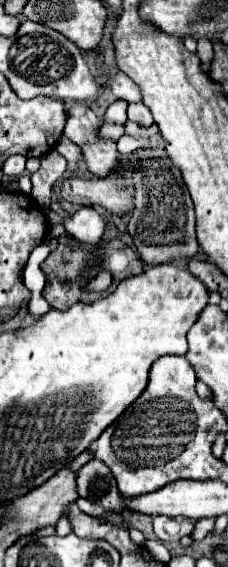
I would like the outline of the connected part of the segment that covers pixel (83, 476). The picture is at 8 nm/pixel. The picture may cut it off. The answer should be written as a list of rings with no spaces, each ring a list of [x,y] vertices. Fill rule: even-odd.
[[[90,459],[80,471],[78,471],[78,491],[80,497],[90,499],[92,503],[100,503],[108,509],[116,509],[118,513],[122,511],[122,497],[116,487],[116,479],[112,477],[110,469],[98,461]]]

